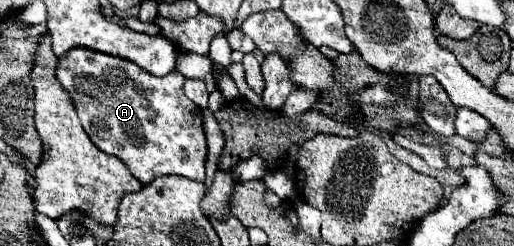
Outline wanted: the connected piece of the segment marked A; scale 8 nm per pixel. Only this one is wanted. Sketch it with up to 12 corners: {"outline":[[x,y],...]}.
{"outline":[[71,49],[57,77],[83,129],[143,185],[205,181],[185,77]]}

